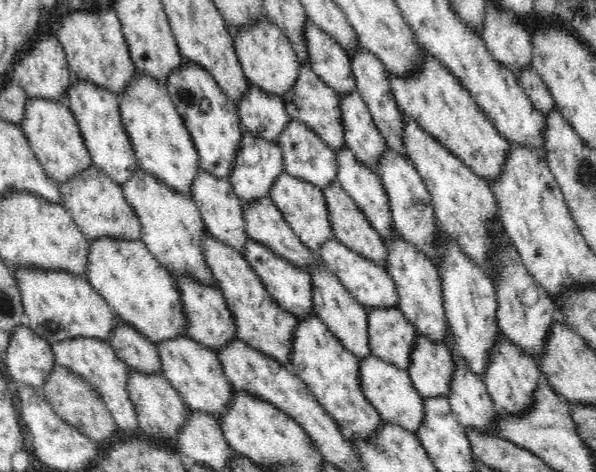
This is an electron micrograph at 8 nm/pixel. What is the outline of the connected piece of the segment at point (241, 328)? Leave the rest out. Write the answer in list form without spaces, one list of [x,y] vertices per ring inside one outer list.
[[[210,233],[203,235],[203,251],[208,268],[215,275],[217,288],[225,297],[236,324],[236,337],[253,349],[271,356],[283,365],[290,367],[291,345],[298,325],[298,319],[283,309],[270,297],[257,273],[236,249],[225,245]]]

